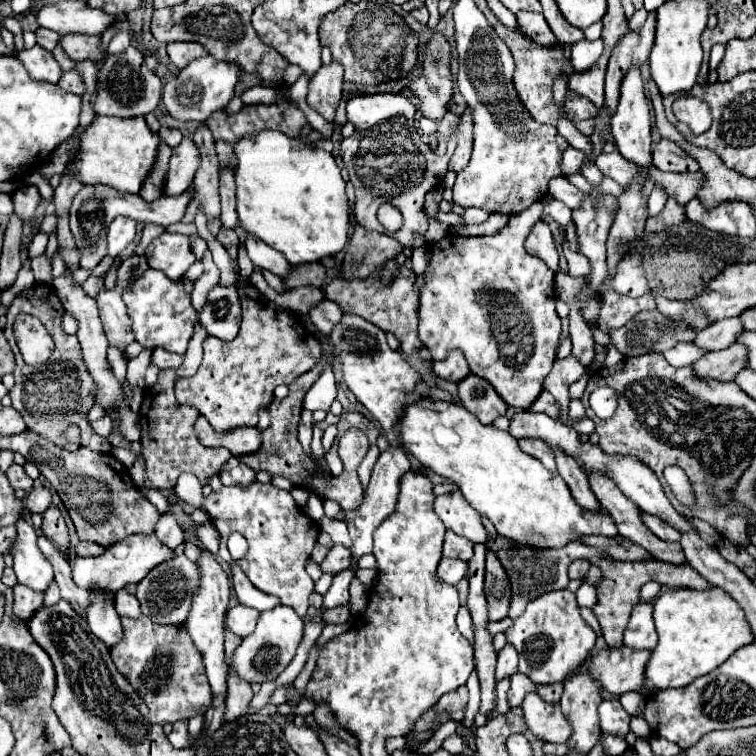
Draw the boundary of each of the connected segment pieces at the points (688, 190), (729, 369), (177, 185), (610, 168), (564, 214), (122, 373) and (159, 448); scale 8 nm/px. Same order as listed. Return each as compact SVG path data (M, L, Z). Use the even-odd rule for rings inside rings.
M650 168L648 176L652 176L656 180L656 184L664 184L666 192L670 196L676 196L680 204L688 204L698 190L702 188L702 174L692 174L692 172L684 172L684 174L674 174L674 172L660 172L658 168Z
M732 344L726 350L708 352L692 368L702 378L714 378L720 382L732 382L740 370L746 368L748 350L740 344Z
M184 138L174 150L170 158L170 170L168 170L168 180L166 180L166 194L168 196L178 196L186 192L194 180L194 174L200 166L200 154L198 148L194 146L192 138Z
M610 152L610 154L600 154L594 164L598 166L598 170L616 180L620 186L628 186L632 182L632 178L638 174L638 166L634 166L632 162L624 160L620 152Z
M556 199L544 206L542 215L553 217L563 227L566 227L572 220L572 211L563 202Z
M109 346L107 358L116 378L123 385L126 379L127 360L124 358L122 351L116 347Z
M198 324L196 332L190 340L188 352L184 356L184 362L176 370L162 370L160 380L146 390L144 402L140 406L140 426L142 426L142 458L146 462L146 476L152 484L152 488L158 490L172 490L176 486L176 480L182 472L190 472L198 476L202 484L208 482L210 476L218 474L222 464L232 456L226 448L206 448L198 442L194 434L194 422L200 416L198 410L190 406L182 406L174 398L174 382L178 378L192 376L200 362L202 362L202 342L206 338L206 330Z

